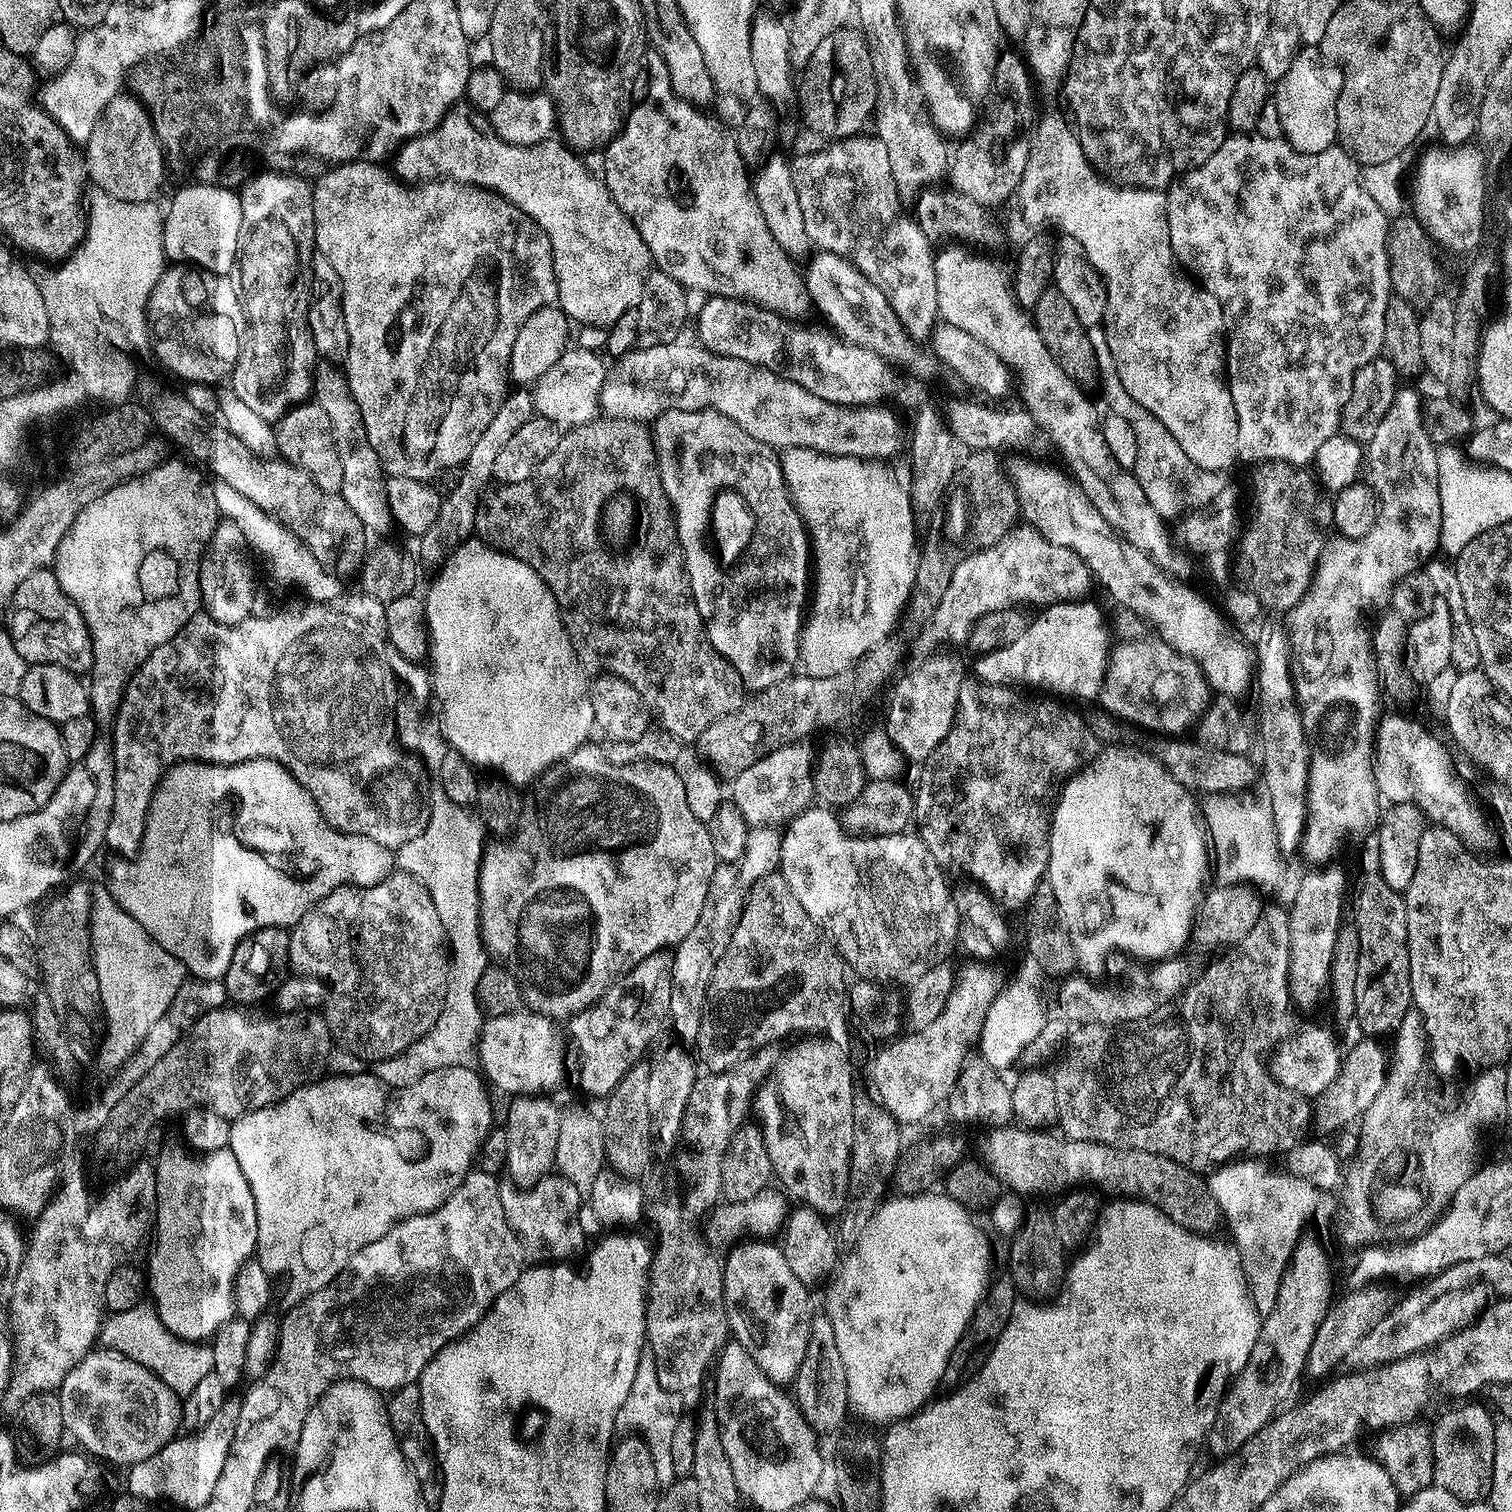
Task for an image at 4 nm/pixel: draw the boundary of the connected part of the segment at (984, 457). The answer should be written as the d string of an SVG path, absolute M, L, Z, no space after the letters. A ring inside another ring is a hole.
M985 451L974 453L961 466L960 477L955 477L946 496L948 521L944 524L944 532L952 540L961 540L968 550L985 548L997 540L1002 533L1013 528L1022 512L1016 485L1006 464L999 460L995 451ZM996 524L1000 524L1000 529L996 529Z

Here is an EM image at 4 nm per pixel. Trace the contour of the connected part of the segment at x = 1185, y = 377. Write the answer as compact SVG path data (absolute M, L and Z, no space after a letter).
M1048 112L1045 116L1043 113L1039 117L1032 136L1030 158L1026 162L1026 174L1022 174L1022 182L1018 189L1019 215L1023 217L1023 220L1028 223L1032 230L1044 230L1049 227L1047 224L1053 224L1058 230L1057 233L1070 235L1071 238L1082 244L1082 248L1088 256L1089 265L1099 273L1105 284L1108 301L1106 302L1102 325L1106 340L1110 344L1111 353L1114 354L1114 361L1117 363L1117 374L1121 378L1123 386L1129 391L1130 397L1134 398L1134 401L1140 403L1151 414L1154 414L1154 417L1158 418L1170 430L1170 434L1177 440L1178 446L1182 446L1190 461L1208 471L1223 473L1224 468L1230 467L1235 460L1238 460L1240 451L1238 450L1238 418L1234 410L1232 395L1228 389L1226 375L1226 329L1224 327L1222 306L1218 302L1218 298L1214 298L1214 294L1201 290L1191 279L1185 278L1179 271L1176 271L1177 273L1172 272L1174 257L1170 246L1168 219L1166 218L1167 195L1163 191L1154 188L1129 188L1114 184L1111 180L1101 176L1086 158L1086 154L1080 145L1080 138L1075 131L1068 130L1068 132L1064 132L1067 126L1069 129L1069 121L1067 124L1056 112Z

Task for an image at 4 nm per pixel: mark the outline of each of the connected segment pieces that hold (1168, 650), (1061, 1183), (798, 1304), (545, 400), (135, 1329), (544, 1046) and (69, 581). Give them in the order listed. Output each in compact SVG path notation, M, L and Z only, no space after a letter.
M1153 638L1153 640L1128 640L1111 651L1106 677L1107 695L1112 695L1106 705L1109 713L1115 714L1121 721L1129 720L1148 732L1161 732L1161 737L1176 738L1194 722L1208 711L1210 699L1208 700L1210 685L1204 677L1204 671L1200 663L1193 660L1191 656L1184 656L1178 650L1174 650L1166 641Z
M996 1126L991 1130L992 1135L980 1144L983 1163L1013 1193L1021 1192L1024 1196L1038 1192L1067 1193L1079 1189L1076 1188L1079 1184L1093 1184L1096 1188L1117 1188L1124 1198L1145 1198L1176 1223L1197 1234L1212 1234L1216 1227L1221 1227L1222 1213L1207 1183L1170 1158L1137 1148L1051 1136L1051 1131L1023 1126Z
M752 1238L749 1239L749 1244L740 1242L731 1249L732 1252L729 1256L726 1256L724 1260L724 1299L729 1305L736 1304L736 1309L731 1309L730 1312L730 1332L735 1340L742 1346L746 1346L746 1350L750 1350L750 1354L754 1358L754 1362L758 1362L758 1366L762 1366L762 1370L775 1384L781 1386L788 1386L795 1381L796 1377L800 1373L800 1368L803 1366L804 1359L808 1353L808 1343L810 1342L810 1330L812 1329L812 1322L814 1319L814 1311L812 1312L812 1300L808 1297L810 1294L809 1289L805 1287L802 1281L794 1276L794 1272L790 1268L790 1262L785 1256L785 1249L779 1248L778 1245L772 1244L776 1242L769 1242L764 1238Z
M579 346L569 347L542 374L534 385L536 391L536 404L539 415L548 420L555 420L561 426L575 426L577 424L589 424L601 415L601 392L606 381L606 367L604 368L603 355L599 351L584 349Z
M148 1302L140 1303L130 1310L111 1313L100 1327L98 1340L103 1347L113 1348L141 1363L181 1398L188 1397L202 1378L213 1373L215 1366L214 1354L207 1343L175 1336L164 1325L155 1307Z
M530 1010L489 1017L481 1029L477 1048L478 1062L487 1081L509 1096L551 1093L564 1078L564 1052L568 1047L563 1031L553 1024L551 1019Z
M169 460L161 462L149 472L117 485L97 498L94 503L86 505L77 516L80 520L80 528L76 528L76 532L67 532L56 550L54 571L58 582L66 590L68 597L80 607L84 621L88 624L88 631L92 635L94 665L90 674L90 677L92 676L89 689L90 712L96 723L101 726L111 725L115 721L126 686L132 681L132 675L139 670L142 662L146 662L146 658L150 658L150 654L154 654L158 646L174 638L174 634L178 634L178 630L182 630L182 626L186 626L186 622L190 622L190 618L197 615L202 608L200 565L206 553L206 542L211 541L212 532L216 529L222 513L216 505L216 496L212 493L211 486L204 481L204 476L198 469L191 468L188 464L179 464L176 460L170 461L169 464L168 462Z

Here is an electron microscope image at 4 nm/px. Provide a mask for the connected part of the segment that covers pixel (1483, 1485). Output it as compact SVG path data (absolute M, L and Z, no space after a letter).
M1472 1402L1450 1409L1437 1424L1431 1425L1434 1484L1439 1491L1454 1494L1454 1498L1459 1500L1480 1502L1489 1495L1494 1478L1494 1430L1497 1421L1493 1413L1488 1413L1482 1405L1468 1403Z

